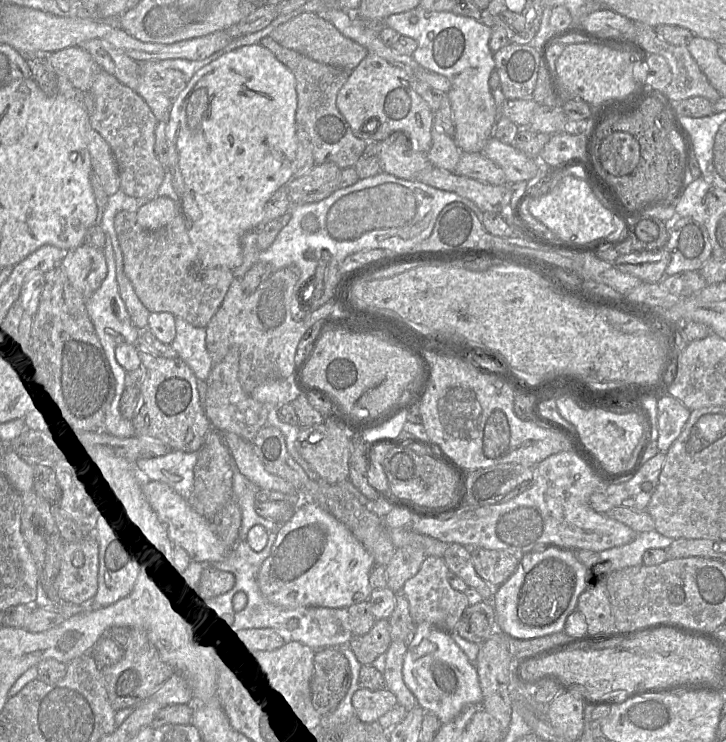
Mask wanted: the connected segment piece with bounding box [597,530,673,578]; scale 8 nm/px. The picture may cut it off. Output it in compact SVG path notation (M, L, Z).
M656 530L637 534L629 544L601 551L601 563L597 565L603 565L605 578L613 571L642 565L643 555L648 549L667 550L673 542L673 539L661 535Z

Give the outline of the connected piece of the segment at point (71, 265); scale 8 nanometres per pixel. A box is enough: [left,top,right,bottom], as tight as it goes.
[60,243,107,299]

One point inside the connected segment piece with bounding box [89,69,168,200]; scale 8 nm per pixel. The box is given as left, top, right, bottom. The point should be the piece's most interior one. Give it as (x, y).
(121, 116)

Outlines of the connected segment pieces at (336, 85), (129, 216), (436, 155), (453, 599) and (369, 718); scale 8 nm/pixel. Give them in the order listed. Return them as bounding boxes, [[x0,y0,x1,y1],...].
[[260,35,367,169],[114,201,233,328],[426,123,462,172],[401,556,469,633],[353,688,397,724]]

